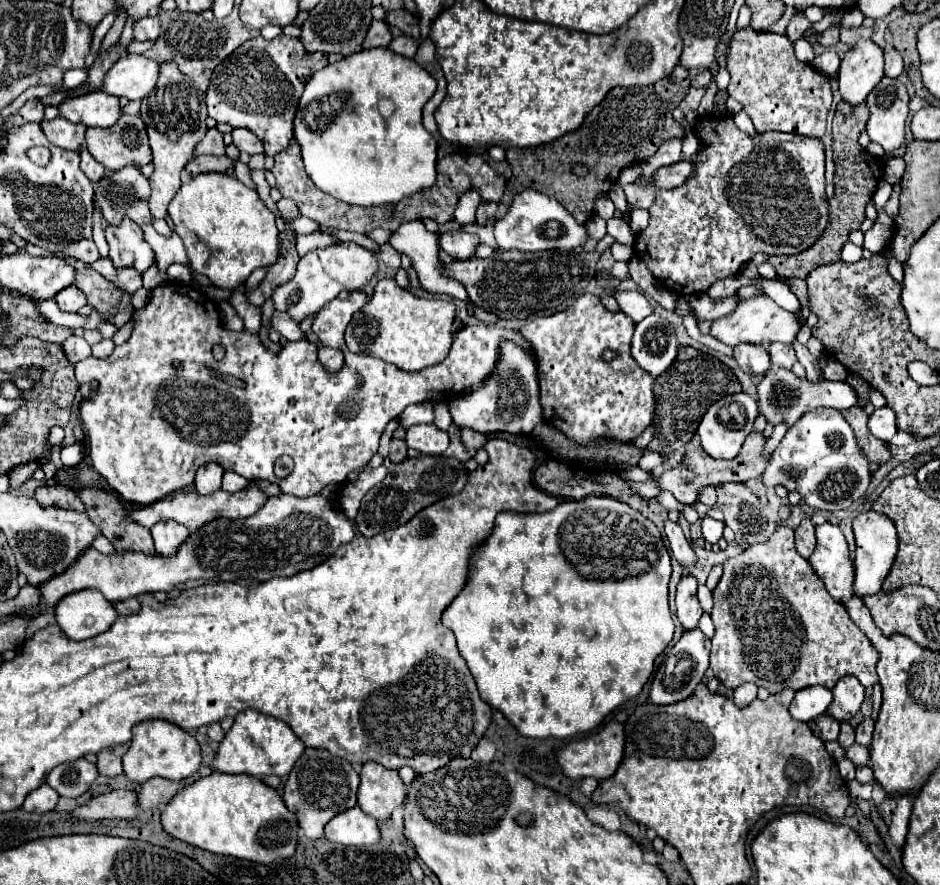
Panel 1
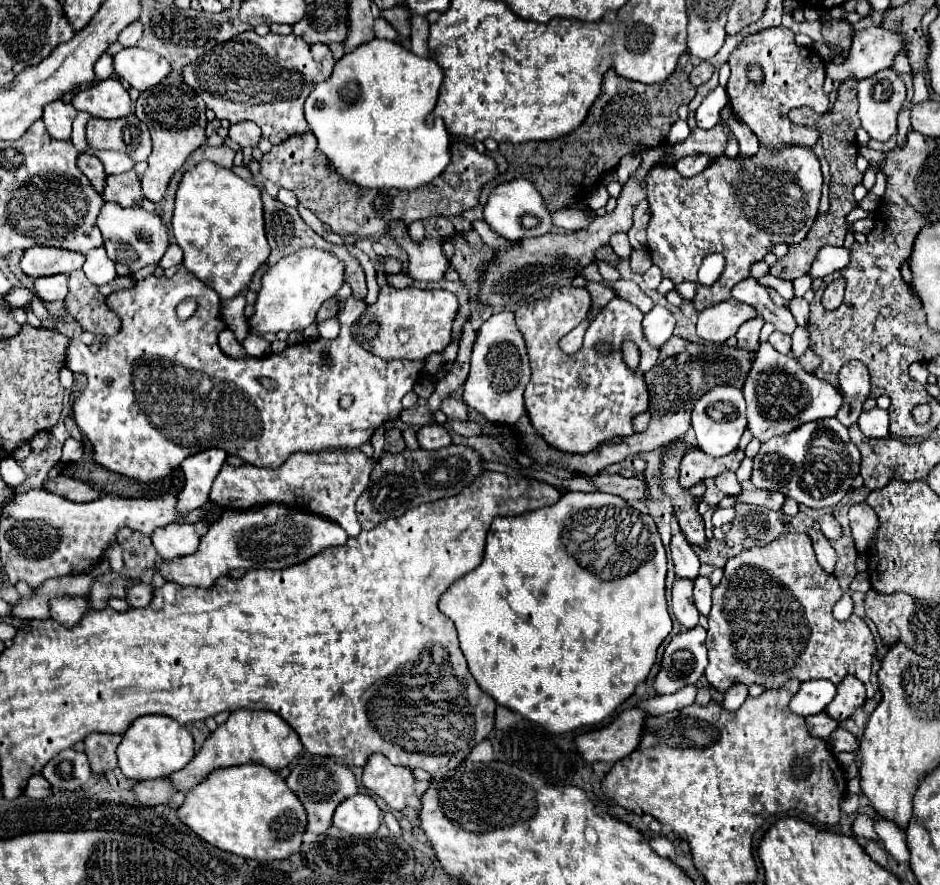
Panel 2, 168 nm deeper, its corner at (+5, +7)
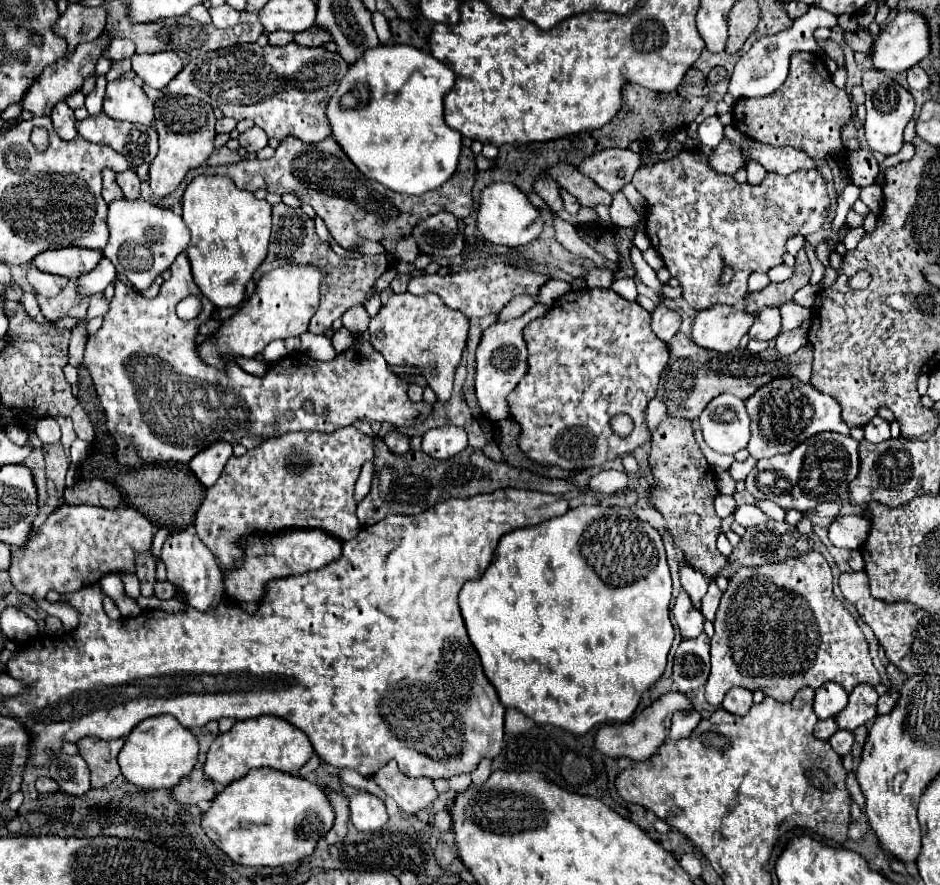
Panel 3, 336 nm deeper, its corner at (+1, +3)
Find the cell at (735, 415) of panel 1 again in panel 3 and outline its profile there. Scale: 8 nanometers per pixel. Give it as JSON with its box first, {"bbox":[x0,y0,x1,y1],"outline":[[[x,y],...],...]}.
{"bbox":[699,395,749,455],"outline":[[[735,395],[711,399],[699,421],[705,443],[717,453],[735,455],[749,441],[749,415],[745,403]]]}

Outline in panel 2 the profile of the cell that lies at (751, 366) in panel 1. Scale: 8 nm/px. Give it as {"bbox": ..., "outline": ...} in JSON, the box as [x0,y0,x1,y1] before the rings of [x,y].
{"bbox":[737,317,765,351],"outline":[[[755,317],[747,323],[743,323],[737,331],[737,339],[739,339],[739,347],[749,349],[749,351],[757,351],[759,347],[759,331],[765,325],[763,317]]]}

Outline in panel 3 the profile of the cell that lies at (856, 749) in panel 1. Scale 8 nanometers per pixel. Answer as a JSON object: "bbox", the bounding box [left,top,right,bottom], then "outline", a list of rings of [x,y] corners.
{"bbox":[829,729,853,757],"outline":[[[839,729],[835,735],[831,735],[829,743],[831,743],[833,751],[843,757],[843,755],[847,755],[847,753],[851,751],[851,747],[853,747],[853,731]]]}

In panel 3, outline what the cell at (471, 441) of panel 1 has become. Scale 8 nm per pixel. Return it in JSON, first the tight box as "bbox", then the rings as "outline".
{"bbox":[369,293,469,403],"outline":[[[411,293],[391,295],[389,301],[369,321],[369,341],[393,367],[415,365],[423,371],[439,403],[447,403],[453,391],[453,375],[467,345],[469,319],[447,307],[435,293],[415,297]]]}

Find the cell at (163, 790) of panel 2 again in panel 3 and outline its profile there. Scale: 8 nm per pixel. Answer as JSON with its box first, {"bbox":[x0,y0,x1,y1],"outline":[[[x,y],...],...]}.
{"bbox":[171,769,217,805],"outline":[[[195,769],[191,775],[183,777],[171,789],[171,797],[181,805],[197,805],[199,801],[211,801],[215,793],[217,793],[215,783],[207,779],[201,769]]]}

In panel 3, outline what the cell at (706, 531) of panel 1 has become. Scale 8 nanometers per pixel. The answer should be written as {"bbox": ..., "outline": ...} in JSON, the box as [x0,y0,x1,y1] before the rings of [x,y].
{"bbox":[735,505,769,527],"outline":[[[741,505],[741,507],[737,507],[735,509],[735,521],[739,523],[739,525],[743,525],[743,527],[751,527],[751,525],[761,525],[761,523],[765,523],[769,517],[761,511],[761,509],[757,509],[755,505]]]}

